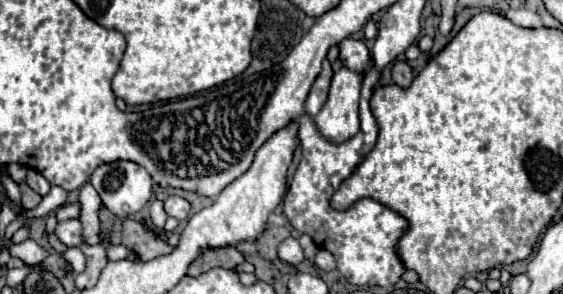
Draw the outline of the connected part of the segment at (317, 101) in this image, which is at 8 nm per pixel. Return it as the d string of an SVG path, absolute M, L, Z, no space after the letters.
M325 59L325 61L323 61L323 69L321 69L319 77L315 79L315 83L313 83L313 87L311 87L311 93L309 93L307 101L305 101L305 111L307 111L307 115L315 117L315 115L319 113L319 109L325 105L325 101L327 101L327 91L329 91L329 83L331 83L331 75L333 75L331 65L329 65L329 61Z

